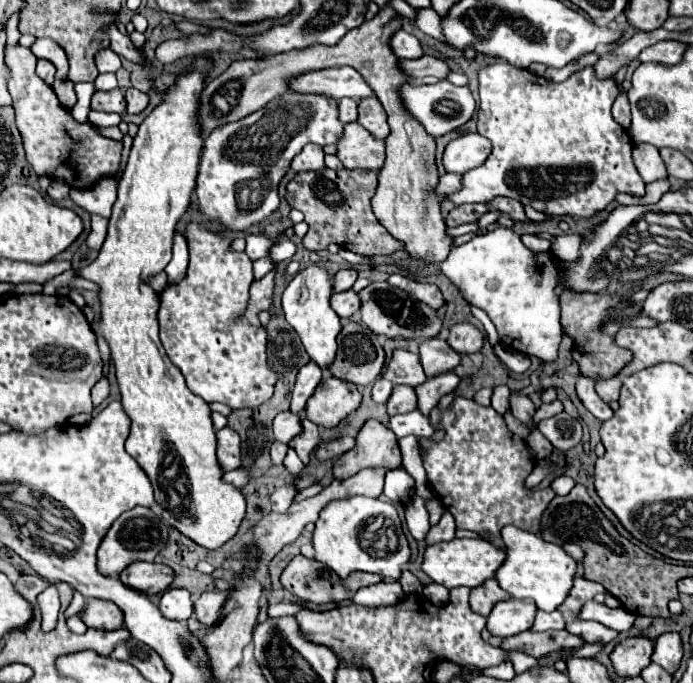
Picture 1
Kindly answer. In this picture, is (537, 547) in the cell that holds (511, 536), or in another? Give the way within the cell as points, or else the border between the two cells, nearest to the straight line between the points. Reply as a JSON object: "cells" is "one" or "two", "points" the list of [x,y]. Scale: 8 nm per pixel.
{"cells":"one","points":[[524,539]]}

